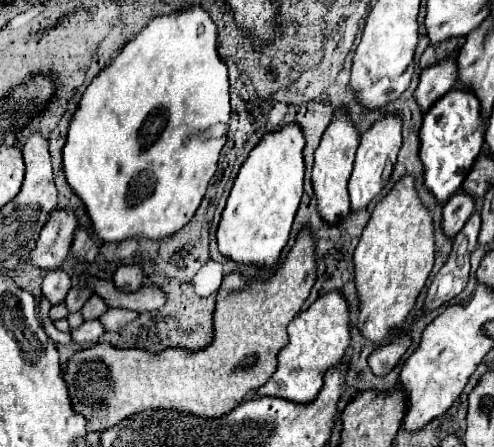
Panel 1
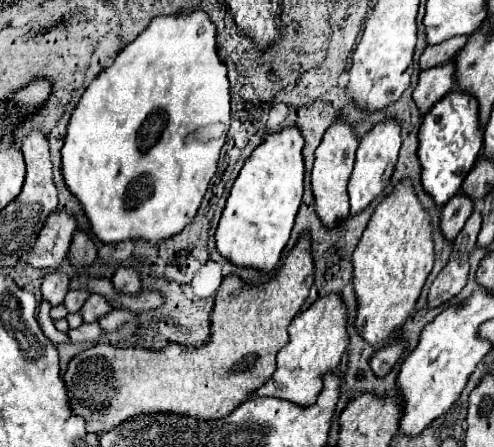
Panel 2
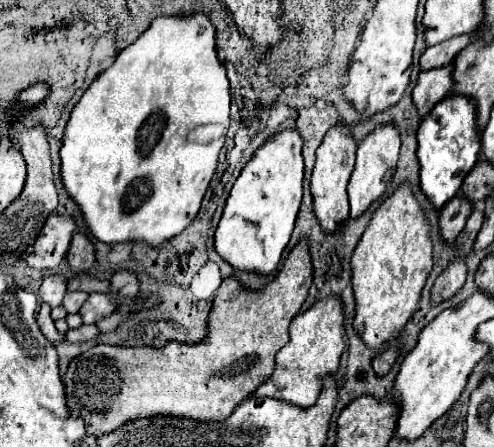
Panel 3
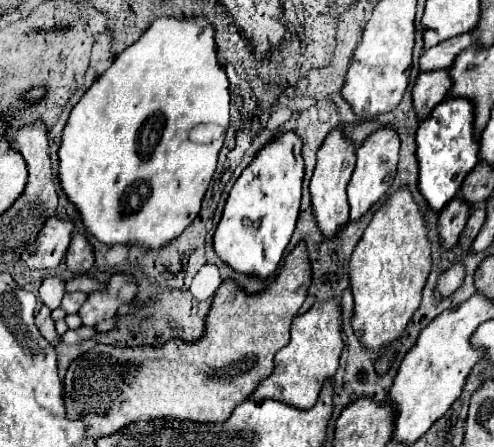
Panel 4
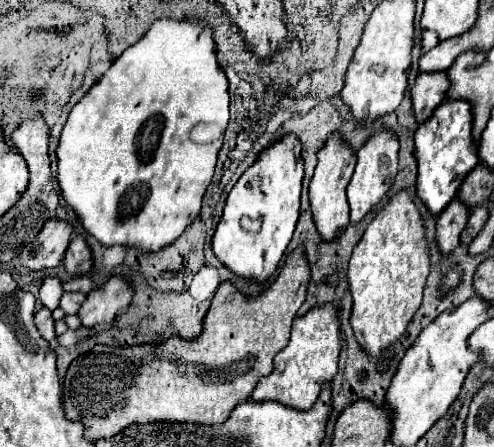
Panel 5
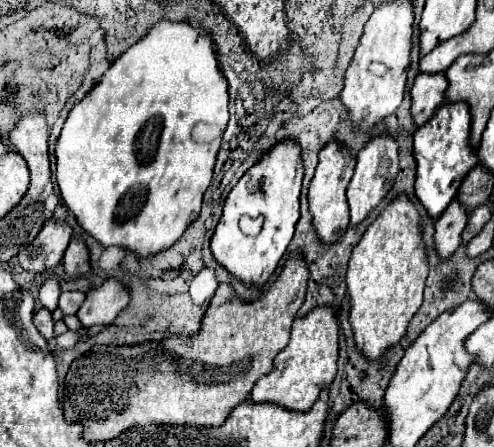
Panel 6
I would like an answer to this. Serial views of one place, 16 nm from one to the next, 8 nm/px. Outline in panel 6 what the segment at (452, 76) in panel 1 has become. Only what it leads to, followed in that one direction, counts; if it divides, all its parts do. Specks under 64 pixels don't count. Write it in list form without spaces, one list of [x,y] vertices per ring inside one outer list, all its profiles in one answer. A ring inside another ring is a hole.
[[[444,72],[436,74],[418,74],[412,86],[412,116],[418,126],[422,126],[428,116],[432,116],[438,106],[444,104],[444,92],[448,80]]]

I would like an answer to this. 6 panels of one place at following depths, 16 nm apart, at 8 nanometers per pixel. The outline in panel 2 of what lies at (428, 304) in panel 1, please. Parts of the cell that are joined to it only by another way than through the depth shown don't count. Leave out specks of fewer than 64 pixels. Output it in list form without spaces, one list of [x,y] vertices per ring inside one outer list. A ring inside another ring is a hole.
[[[446,264],[438,276],[434,278],[428,290],[428,308],[436,308],[448,300],[452,300],[468,280],[468,264]],[[460,266],[460,268],[456,268]]]

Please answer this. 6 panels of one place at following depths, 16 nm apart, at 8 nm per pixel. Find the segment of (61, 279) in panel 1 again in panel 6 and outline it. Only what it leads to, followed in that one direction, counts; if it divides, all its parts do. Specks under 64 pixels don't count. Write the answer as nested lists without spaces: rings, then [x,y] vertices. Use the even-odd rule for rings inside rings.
[[[46,280],[39,290],[39,300],[42,307],[47,308],[51,312],[58,307],[58,300],[61,294],[60,284],[58,280]]]

